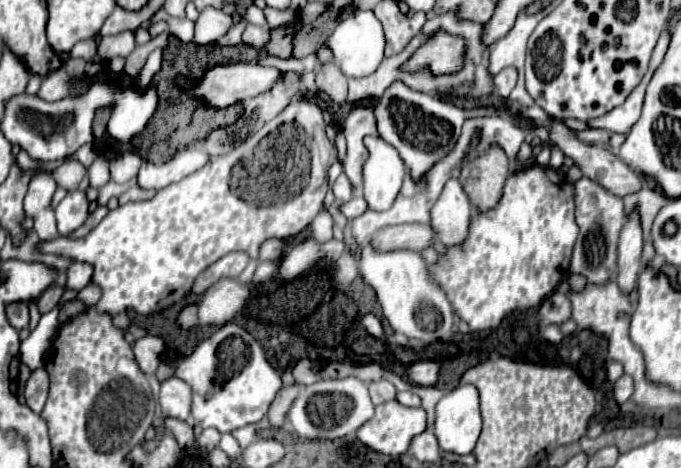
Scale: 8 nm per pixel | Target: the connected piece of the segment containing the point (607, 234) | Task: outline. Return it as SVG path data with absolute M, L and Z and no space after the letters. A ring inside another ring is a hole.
M580 178L576 182L576 222L580 226L580 234L574 246L570 270L586 276L588 282L602 284L616 270L618 236L620 236L622 224L626 222L624 200L614 196L612 192L606 192L606 188L602 188L600 184L594 184L592 180Z

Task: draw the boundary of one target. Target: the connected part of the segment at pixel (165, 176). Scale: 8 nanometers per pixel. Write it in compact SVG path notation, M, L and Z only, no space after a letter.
M180 150L172 160L164 164L142 162L138 172L138 186L144 190L160 190L168 184L178 182L180 178L196 172L206 164L206 154L200 150Z

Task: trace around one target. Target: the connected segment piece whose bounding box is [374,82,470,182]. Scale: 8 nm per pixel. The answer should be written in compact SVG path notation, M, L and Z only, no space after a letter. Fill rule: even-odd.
M402 82L392 84L374 108L378 134L400 152L400 158L404 160L412 180L416 182L426 178L432 166L438 164L456 146L468 114L470 112L454 106L452 102L440 100L430 94L416 94Z

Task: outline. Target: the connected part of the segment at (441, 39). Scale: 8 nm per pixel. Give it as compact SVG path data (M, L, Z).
M438 28L428 40L424 40L416 52L400 66L402 72L416 74L422 68L428 68L432 76L456 74L464 68L466 60L466 40L460 34L452 34L444 28Z

